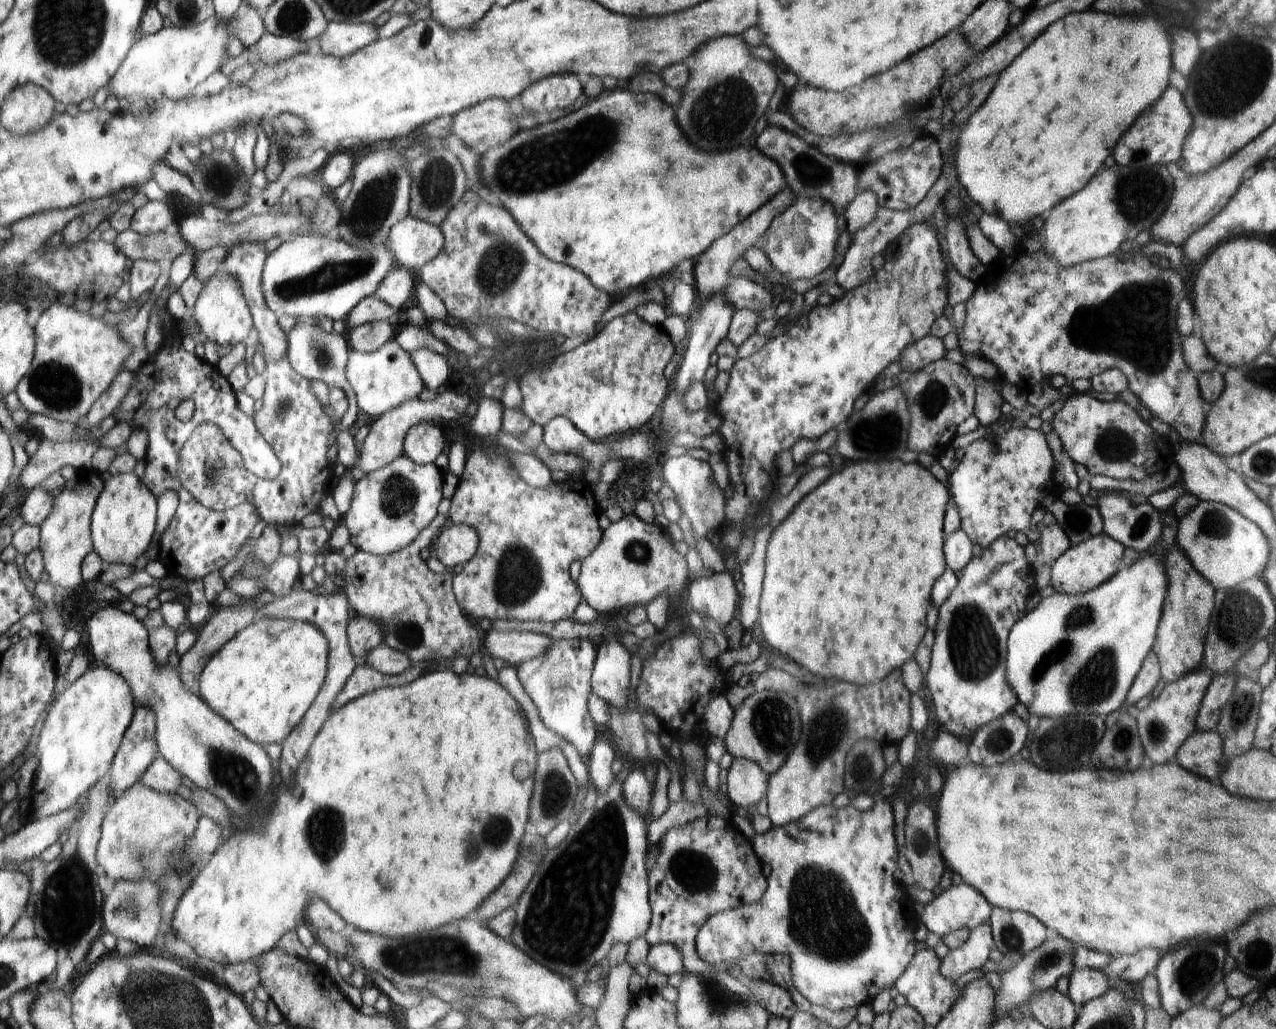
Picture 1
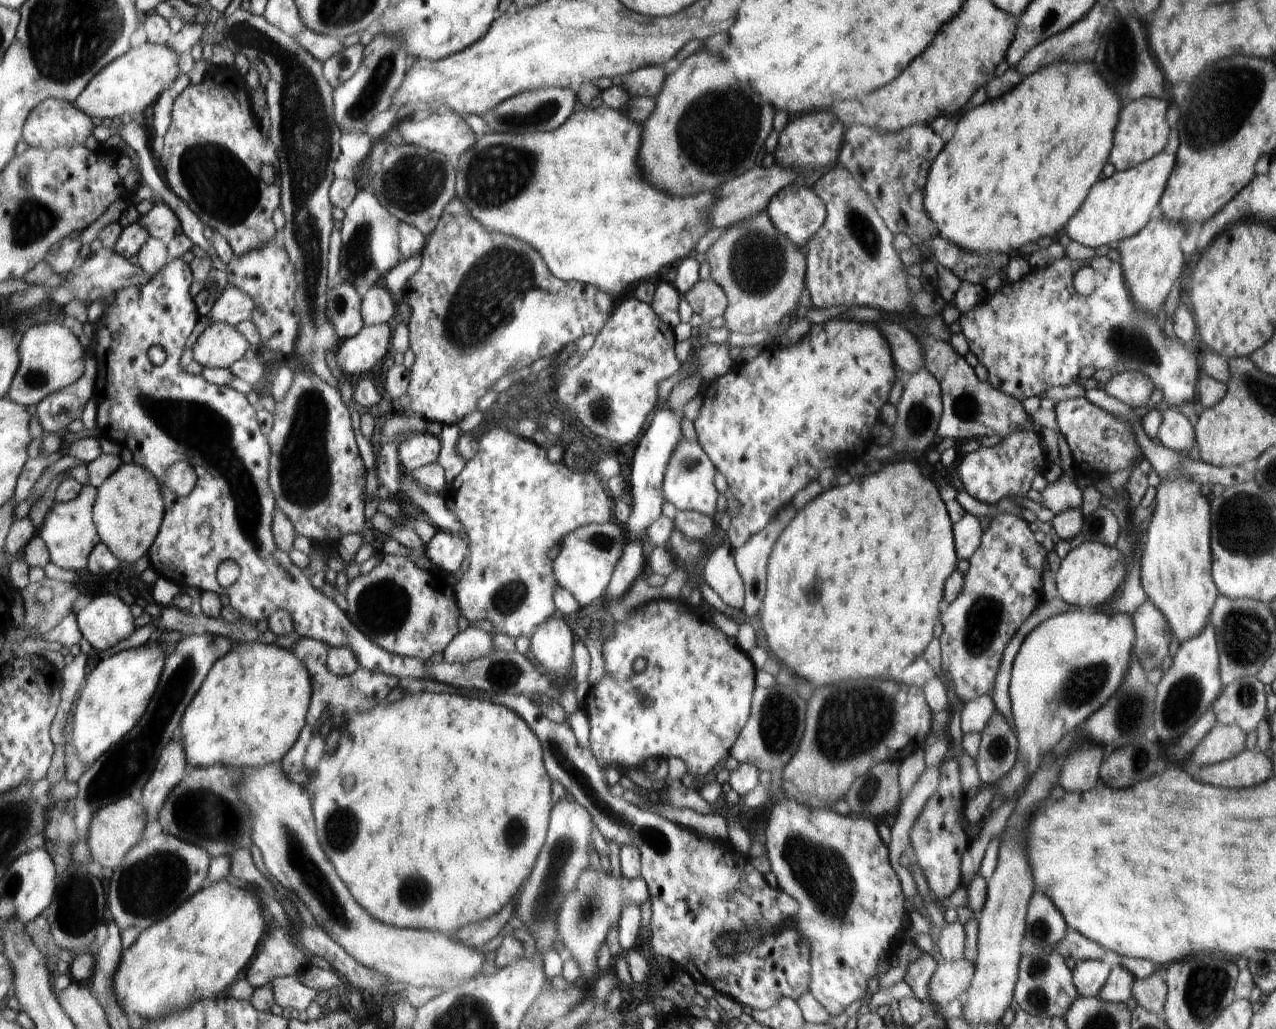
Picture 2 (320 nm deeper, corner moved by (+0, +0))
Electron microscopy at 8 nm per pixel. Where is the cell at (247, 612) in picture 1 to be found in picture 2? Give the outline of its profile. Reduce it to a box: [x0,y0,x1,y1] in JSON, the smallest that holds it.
[139,727,187,824]

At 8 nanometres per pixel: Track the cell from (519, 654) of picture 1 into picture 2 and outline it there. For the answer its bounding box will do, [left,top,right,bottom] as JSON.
[441,626,493,664]

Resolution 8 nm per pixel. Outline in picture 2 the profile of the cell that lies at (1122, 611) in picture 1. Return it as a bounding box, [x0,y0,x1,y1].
[998,610,1136,798]

